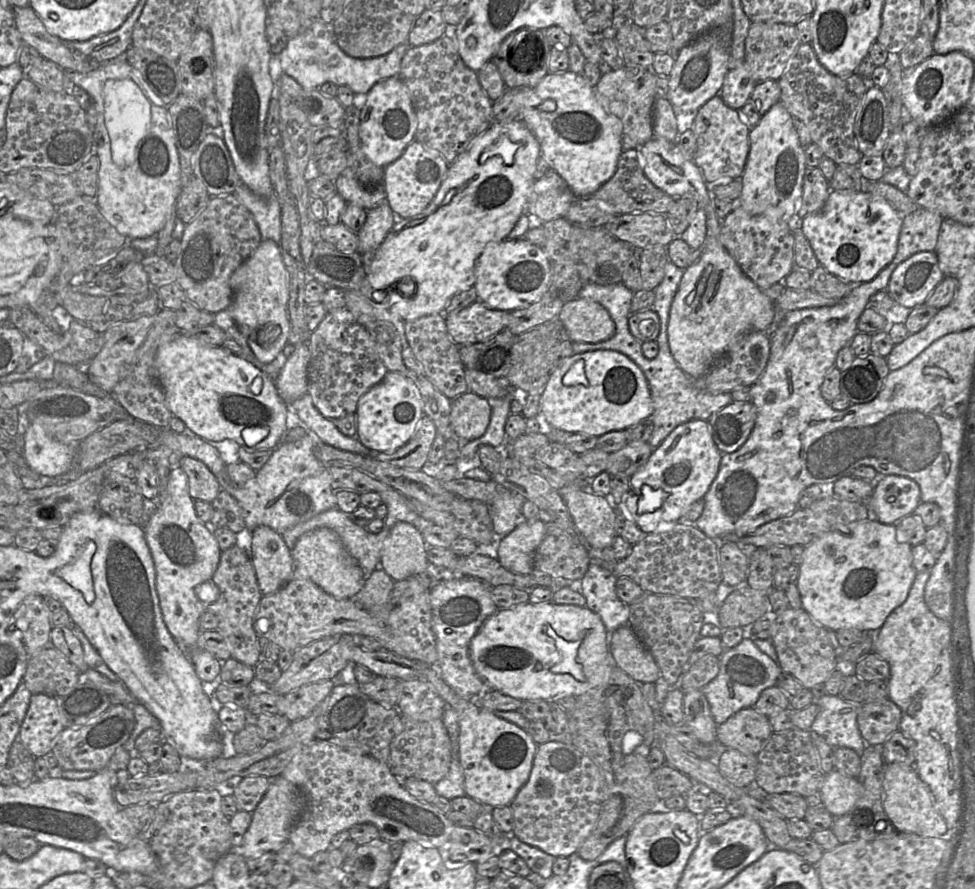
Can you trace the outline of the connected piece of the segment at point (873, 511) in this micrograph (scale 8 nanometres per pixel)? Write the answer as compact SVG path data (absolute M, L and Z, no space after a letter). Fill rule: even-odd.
M887 475L880 479L866 501L869 518L888 525L913 515L920 503L919 485L899 475Z

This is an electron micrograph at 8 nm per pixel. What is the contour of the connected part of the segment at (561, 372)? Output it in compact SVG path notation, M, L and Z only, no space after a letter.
M595 350L565 358L553 369L540 395L540 411L554 428L600 437L651 419L653 402L645 374L635 362L617 351Z

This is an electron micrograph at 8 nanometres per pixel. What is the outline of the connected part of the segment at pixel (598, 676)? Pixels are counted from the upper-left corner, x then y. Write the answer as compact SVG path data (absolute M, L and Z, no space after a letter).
M525 602L499 609L488 617L470 642L470 656L477 674L494 690L523 701L581 696L606 683L616 663L609 650L610 633L599 615L572 604Z

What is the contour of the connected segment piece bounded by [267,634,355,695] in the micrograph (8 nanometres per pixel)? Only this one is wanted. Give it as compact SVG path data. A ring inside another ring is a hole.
M350 634L334 635L315 641L293 652L292 661L288 669L282 671L280 678L267 689L277 694L285 695L309 683L331 680L342 672L351 661L354 649L354 639Z

